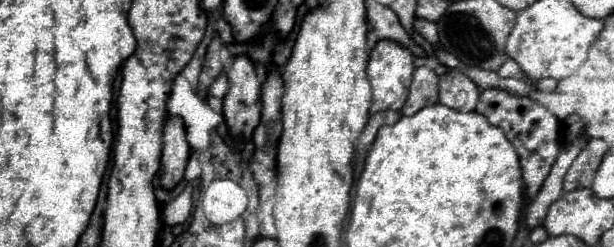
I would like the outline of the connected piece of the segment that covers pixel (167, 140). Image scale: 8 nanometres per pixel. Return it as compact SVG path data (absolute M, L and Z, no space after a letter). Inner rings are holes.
M170 115L164 123L164 135L162 135L160 181L164 189L176 187L184 179L188 157L190 157L190 145L186 141L184 121L178 115Z

